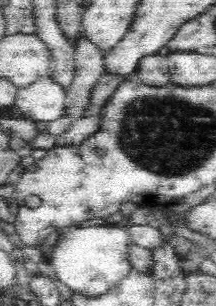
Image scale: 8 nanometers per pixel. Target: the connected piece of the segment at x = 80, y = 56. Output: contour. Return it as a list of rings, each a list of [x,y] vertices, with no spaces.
[[[80,34],[74,46],[74,79],[66,96],[66,114],[72,120],[81,118],[89,104],[93,86],[103,74],[105,52]]]

